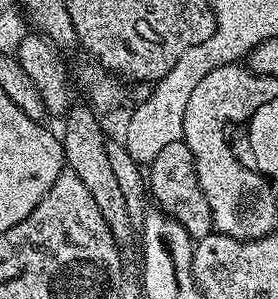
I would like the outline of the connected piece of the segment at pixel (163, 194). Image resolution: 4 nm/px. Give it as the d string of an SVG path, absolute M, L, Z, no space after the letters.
M182 139L172 141L161 153L148 164L148 191L159 208L171 219L175 219L189 233L190 238L197 241L208 237L214 231L212 213L208 209L208 199L200 189L200 181L196 173L196 161L192 149Z

